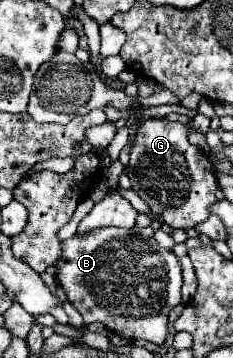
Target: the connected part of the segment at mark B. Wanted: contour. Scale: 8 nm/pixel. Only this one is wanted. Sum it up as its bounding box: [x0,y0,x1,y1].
[54,227,182,341]

